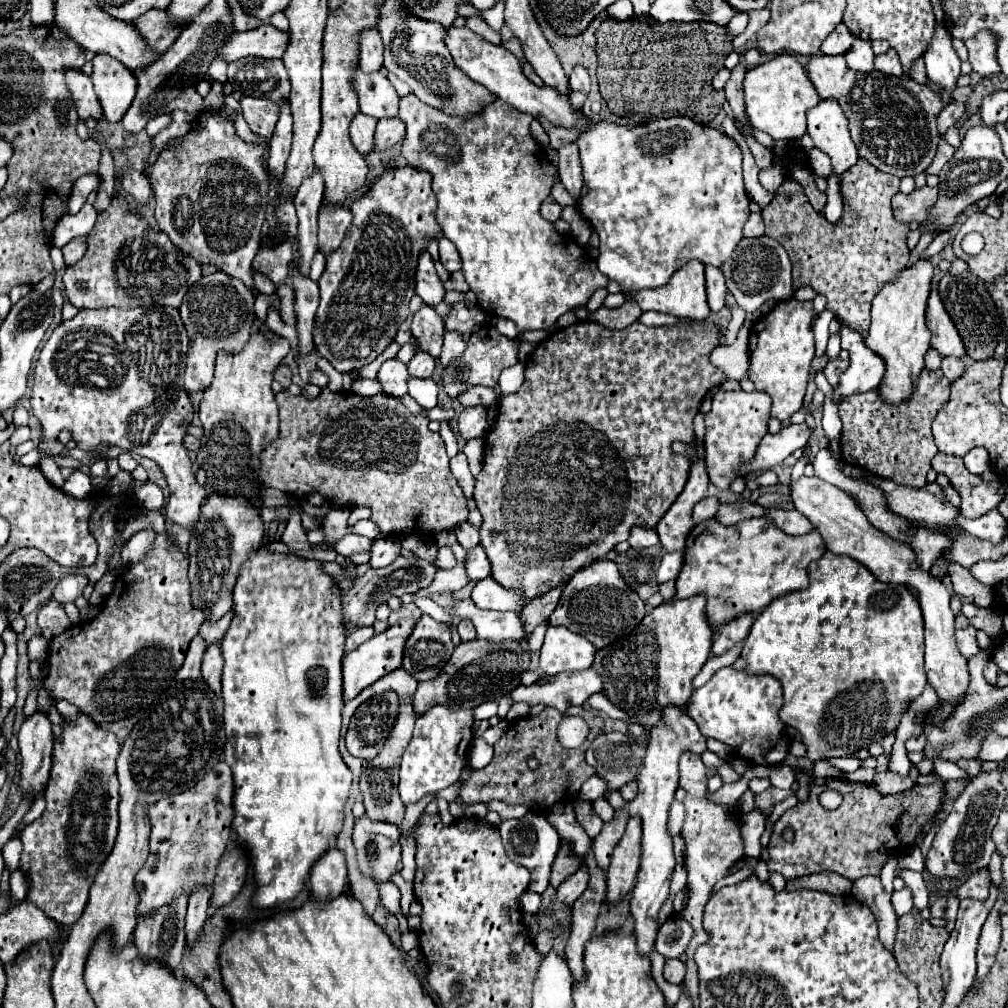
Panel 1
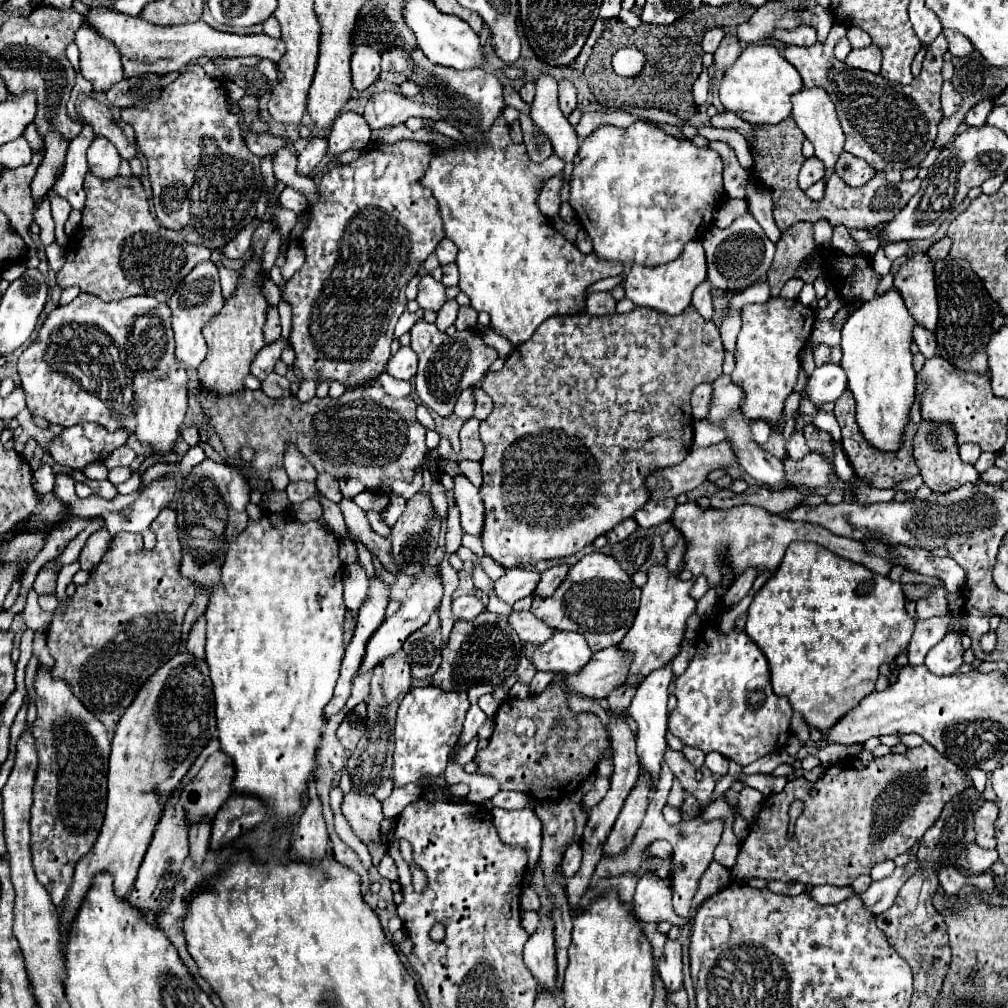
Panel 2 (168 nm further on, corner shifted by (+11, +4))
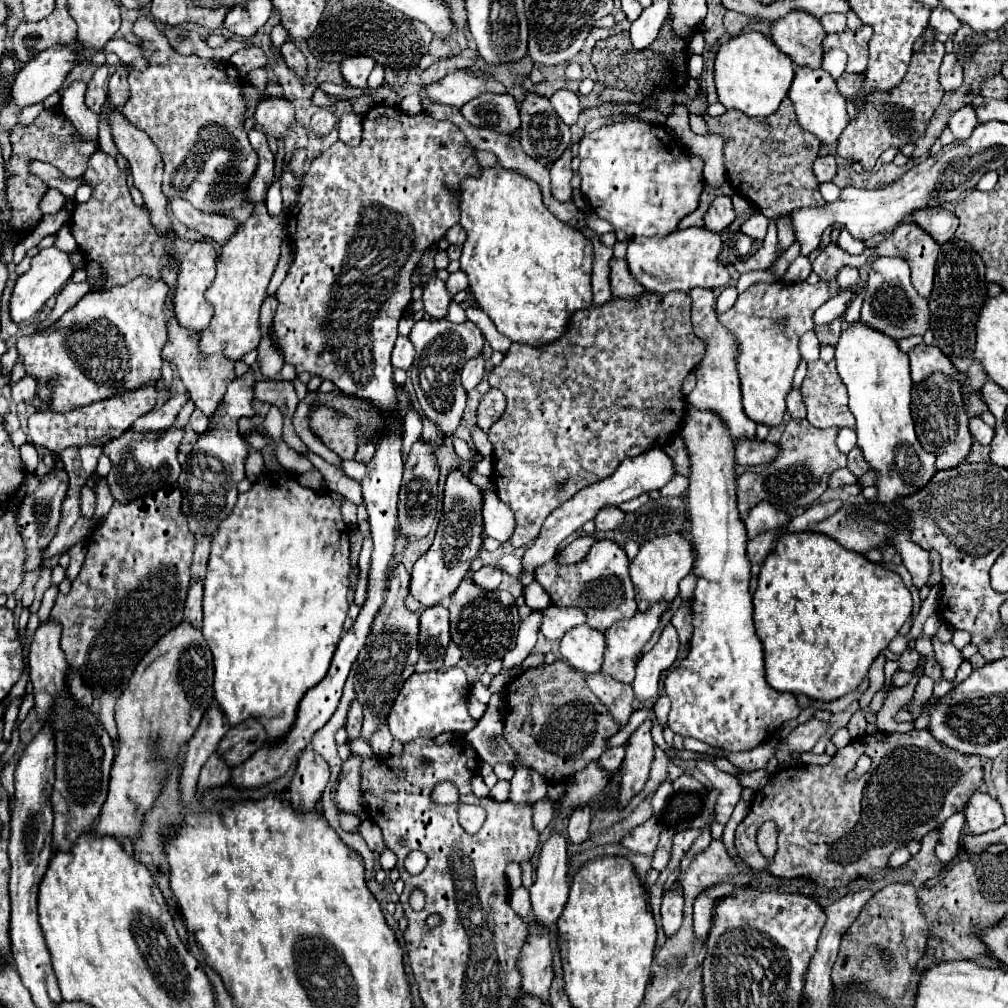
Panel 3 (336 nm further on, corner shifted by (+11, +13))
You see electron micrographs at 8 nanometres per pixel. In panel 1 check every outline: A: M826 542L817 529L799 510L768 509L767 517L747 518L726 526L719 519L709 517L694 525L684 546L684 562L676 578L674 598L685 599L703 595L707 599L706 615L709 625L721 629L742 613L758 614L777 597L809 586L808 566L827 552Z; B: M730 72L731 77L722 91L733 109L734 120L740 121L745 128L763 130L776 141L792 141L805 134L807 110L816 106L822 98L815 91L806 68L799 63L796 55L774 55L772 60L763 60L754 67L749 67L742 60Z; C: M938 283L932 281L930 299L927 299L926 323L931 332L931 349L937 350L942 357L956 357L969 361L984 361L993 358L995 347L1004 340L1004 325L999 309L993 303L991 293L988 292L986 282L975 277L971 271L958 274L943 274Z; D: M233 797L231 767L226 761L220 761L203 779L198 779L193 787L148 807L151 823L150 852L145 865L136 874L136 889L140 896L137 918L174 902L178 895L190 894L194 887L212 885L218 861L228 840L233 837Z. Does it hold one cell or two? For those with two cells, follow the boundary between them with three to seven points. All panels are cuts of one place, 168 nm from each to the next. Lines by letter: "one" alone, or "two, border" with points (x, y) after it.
A: two, border (767, 517), (780, 529), (789, 534), (803, 534), (813, 529)
B: two, border (749, 67), (744, 74), (742, 84), (744, 114), (750, 126)
C: two, border (938, 283), (937, 291), (940, 300), (944, 310), (954, 324), (967, 359)
D: one

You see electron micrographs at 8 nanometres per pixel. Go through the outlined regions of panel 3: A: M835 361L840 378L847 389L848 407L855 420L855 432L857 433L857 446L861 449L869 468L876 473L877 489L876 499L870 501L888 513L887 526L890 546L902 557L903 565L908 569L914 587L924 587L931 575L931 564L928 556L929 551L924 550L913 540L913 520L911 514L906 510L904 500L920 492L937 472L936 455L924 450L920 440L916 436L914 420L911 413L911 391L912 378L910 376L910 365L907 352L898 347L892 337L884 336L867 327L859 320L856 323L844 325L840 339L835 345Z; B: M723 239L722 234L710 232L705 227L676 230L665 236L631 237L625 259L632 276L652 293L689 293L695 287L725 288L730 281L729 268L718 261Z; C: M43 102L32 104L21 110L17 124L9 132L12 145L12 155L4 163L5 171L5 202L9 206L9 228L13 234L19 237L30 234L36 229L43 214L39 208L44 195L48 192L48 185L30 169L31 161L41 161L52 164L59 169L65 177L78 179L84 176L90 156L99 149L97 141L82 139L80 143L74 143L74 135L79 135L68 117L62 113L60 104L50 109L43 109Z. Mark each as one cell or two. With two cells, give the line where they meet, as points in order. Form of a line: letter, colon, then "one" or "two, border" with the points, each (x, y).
A: one
B: one
C: two, border (44, 110), (28, 124), (16, 124)

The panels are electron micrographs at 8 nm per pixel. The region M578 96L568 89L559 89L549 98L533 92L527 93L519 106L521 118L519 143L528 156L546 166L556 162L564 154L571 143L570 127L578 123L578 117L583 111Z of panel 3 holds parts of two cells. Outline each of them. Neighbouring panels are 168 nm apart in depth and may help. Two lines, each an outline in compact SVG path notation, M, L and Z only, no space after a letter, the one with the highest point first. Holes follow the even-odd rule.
M559 89L552 97L549 97L556 114L568 127L578 123L578 117L583 111L578 96L568 89Z
M528 92L519 106L521 125L519 127L519 143L521 149L532 159L546 166L556 162L566 151L571 143L570 127L561 121L556 114L554 106L547 97L538 96L533 92Z

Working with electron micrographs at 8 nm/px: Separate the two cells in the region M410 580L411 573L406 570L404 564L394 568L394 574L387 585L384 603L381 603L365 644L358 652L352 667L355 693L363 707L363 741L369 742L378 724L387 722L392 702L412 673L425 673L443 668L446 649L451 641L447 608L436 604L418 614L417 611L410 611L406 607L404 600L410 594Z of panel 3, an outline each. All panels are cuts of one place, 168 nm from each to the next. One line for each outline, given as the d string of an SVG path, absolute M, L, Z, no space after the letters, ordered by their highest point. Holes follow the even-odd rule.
M404 564L394 568L394 574L389 579L384 603L374 617L369 635L358 652L353 664L354 685L356 696L363 707L363 726L361 736L363 741L369 742L378 724L387 722L387 716L392 702L408 677L415 672L415 665L419 658L418 635L420 616L417 611L410 611L404 600L410 594L411 573Z
M436 604L419 616L419 658L415 665L415 672L440 670L443 668L446 649L451 641L449 611L442 605Z

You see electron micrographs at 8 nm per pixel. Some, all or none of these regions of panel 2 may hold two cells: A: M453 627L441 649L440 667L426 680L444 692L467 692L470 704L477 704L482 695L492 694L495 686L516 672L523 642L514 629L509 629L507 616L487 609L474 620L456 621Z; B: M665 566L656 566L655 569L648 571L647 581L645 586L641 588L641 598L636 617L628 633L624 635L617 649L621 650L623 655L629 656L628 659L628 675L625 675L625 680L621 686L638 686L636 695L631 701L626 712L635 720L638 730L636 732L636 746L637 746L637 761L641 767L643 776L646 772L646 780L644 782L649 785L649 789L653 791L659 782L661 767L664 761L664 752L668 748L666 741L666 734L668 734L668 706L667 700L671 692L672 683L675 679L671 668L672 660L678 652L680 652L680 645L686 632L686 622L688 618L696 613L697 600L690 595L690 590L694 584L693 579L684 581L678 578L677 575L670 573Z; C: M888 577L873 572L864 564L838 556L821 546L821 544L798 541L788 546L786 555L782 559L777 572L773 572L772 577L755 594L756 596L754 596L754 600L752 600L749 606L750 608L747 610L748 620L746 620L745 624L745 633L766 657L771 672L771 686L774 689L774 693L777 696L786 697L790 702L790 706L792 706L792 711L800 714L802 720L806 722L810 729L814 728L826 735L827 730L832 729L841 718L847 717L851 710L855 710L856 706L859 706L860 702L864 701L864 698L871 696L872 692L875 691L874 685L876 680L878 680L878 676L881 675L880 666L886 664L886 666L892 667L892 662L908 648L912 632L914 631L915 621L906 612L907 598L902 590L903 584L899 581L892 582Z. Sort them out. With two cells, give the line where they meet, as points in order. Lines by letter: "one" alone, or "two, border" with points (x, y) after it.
A: two, border (494, 686), (491, 683), (476, 683), (467, 691)
B: two, border (670, 665), (666, 664), (650, 673), (639, 686)
C: one

